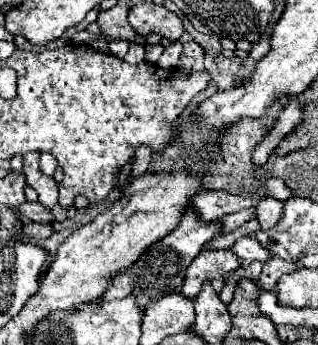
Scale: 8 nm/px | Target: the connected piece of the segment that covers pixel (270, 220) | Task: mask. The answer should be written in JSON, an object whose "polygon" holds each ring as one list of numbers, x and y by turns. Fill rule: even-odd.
{"polygon":[[264,197,256,205,256,217,258,217,262,229,272,229,278,223,280,215,282,215,282,201,278,201,278,199]]}

